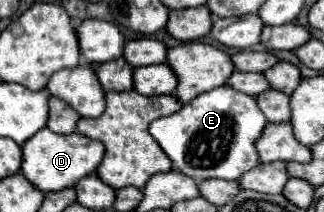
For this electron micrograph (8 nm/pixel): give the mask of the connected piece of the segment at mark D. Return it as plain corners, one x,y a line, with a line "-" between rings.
48,128
38,130
22,144
22,174
44,194
72,188
80,178
92,174
104,158
104,144
82,134
54,134

